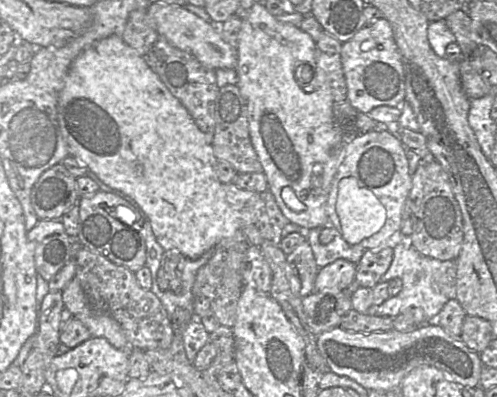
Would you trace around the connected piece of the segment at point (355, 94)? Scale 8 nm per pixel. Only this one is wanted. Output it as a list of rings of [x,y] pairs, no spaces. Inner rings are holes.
[[[387,19],[365,25],[350,40],[342,43],[341,62],[347,101],[357,110],[367,114],[378,106],[396,107],[406,102],[402,57]]]

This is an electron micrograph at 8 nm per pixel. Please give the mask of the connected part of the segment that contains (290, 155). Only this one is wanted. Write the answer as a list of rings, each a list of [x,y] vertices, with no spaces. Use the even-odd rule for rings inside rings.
[[[255,3],[248,10],[240,11],[239,14],[241,15],[242,25],[236,44],[236,71],[238,74],[237,86],[240,90],[242,97],[245,99],[251,142],[263,166],[263,172],[266,175],[267,182],[269,184],[269,190],[274,195],[280,210],[282,211],[285,218],[289,221],[289,223],[305,227],[307,229],[312,229],[315,227],[332,226],[329,223],[329,218],[326,212],[326,205],[332,181],[335,177],[338,166],[340,165],[343,159],[344,133],[342,133],[341,129],[335,124],[333,119],[333,106],[335,102],[333,100],[327,76],[325,72],[316,64],[316,42],[308,33],[302,31],[300,27],[278,20],[266,9],[264,3]],[[301,64],[308,64],[314,70],[314,78],[309,84],[305,85],[305,88],[301,88],[301,86],[297,83],[295,79],[295,70]]]

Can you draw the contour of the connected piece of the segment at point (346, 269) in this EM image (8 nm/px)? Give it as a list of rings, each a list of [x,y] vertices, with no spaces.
[[[337,259],[319,269],[314,291],[344,290],[355,280],[355,275],[356,264],[345,259]]]

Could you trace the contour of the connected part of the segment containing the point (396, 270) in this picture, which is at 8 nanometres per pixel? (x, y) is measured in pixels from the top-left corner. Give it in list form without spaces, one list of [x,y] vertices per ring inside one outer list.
[[[395,239],[392,243],[393,259],[379,282],[389,282],[392,279],[399,278],[402,281],[402,289],[396,296],[388,298],[382,304],[372,306],[371,315],[395,318],[409,308],[421,308],[424,312],[425,323],[435,322],[443,306],[450,300],[439,292],[437,280],[448,270],[456,270],[456,260],[441,261],[425,256],[417,251],[407,239]]]

